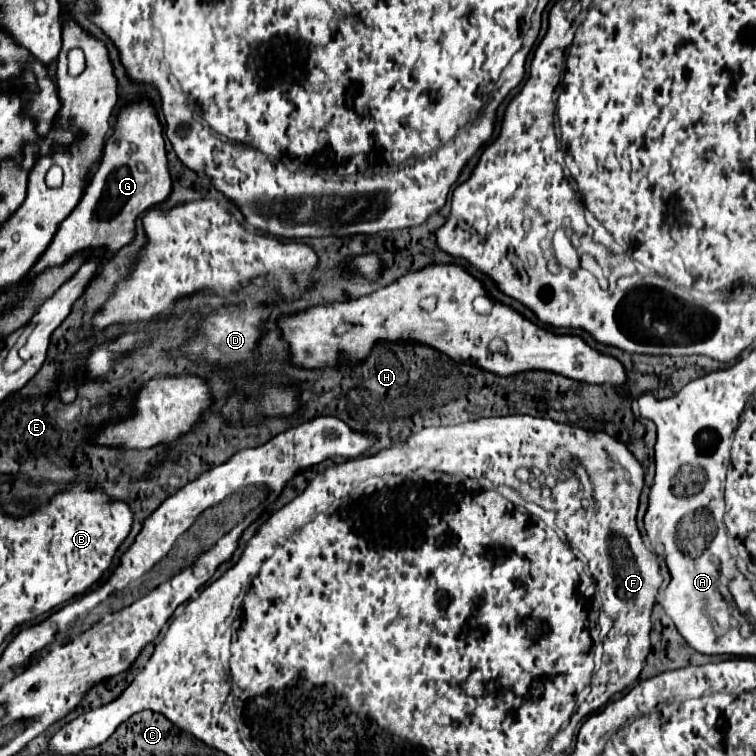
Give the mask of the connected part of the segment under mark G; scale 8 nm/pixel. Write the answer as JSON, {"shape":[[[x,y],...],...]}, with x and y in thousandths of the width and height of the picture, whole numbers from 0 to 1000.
{"shape":[[[181,130],[168,138],[155,151],[155,161],[149,177],[139,185],[136,209],[120,235],[118,249],[110,254],[107,267],[99,278],[81,294],[78,304],[73,307],[70,320],[49,344],[49,349],[36,362],[54,360],[62,352],[78,352],[91,339],[112,328],[142,328],[142,339],[136,347],[149,339],[160,325],[176,317],[179,288],[197,272],[216,267],[226,254],[226,233],[218,209],[218,190],[216,190],[216,169],[208,156],[205,140],[197,130]]]}

